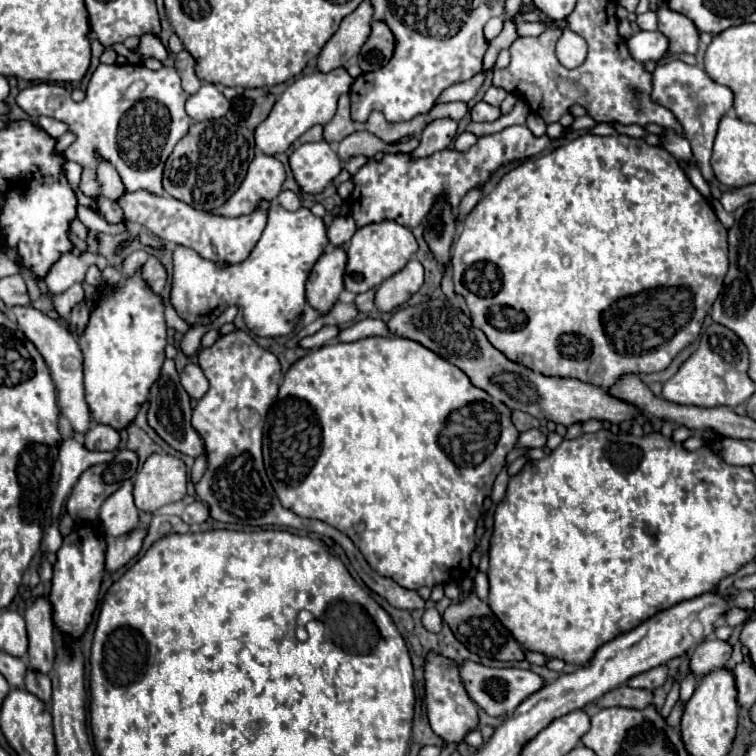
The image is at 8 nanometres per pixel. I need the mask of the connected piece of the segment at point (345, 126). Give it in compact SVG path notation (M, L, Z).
M344 93L338 101L338 111L336 111L334 119L324 125L324 139L330 145L338 145L350 133L362 131L362 129L364 129L362 123L352 121L352 117L350 117L350 97L348 97L348 93Z

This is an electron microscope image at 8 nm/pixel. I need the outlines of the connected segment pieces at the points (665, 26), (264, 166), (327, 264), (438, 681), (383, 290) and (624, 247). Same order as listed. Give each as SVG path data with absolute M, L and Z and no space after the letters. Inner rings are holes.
M664 3L658 11L658 29L670 39L670 53L696 53L698 51L698 29L696 25L684 17L682 13L676 13L668 9Z
M258 151L254 161L250 163L250 173L242 181L240 189L214 213L226 217L252 213L258 207L260 199L276 201L278 193L282 191L284 179L286 179L284 165L274 155L266 155Z
M344 245L332 247L320 255L314 269L310 271L306 281L306 297L316 311L328 313L338 301L338 295L344 289L346 259Z
M436 669L426 675L426 709L432 731L444 741L460 741L478 725L478 705L468 697L460 675L452 669Z
M412 259L402 271L388 277L376 289L376 307L386 313L394 311L404 301L408 301L422 287L422 283L424 283L424 267L418 259Z
M586 133L546 155L520 163L502 177L496 189L486 195L464 219L462 231L454 243L452 271L460 309L472 319L472 325L482 329L488 341L510 361L526 365L542 375L574 377L608 389L624 373L656 373L666 369L672 359L698 337L706 311L716 301L728 271L728 241L726 229L718 221L708 199L700 195L700 191L690 183L678 165L676 157L672 157L664 147L648 145L642 139L632 139L626 135L600 137ZM686 285L700 285L700 299L696 299L696 293L692 293L692 289Z

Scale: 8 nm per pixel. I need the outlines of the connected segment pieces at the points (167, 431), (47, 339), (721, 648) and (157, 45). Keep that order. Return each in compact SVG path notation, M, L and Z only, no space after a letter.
M166 359L162 373L158 377L158 381L154 383L154 387L150 389L150 411L148 411L148 423L152 425L152 429L176 451L190 455L190 457L198 457L204 453L204 441L200 439L200 435L192 429L190 425L190 417L192 417L192 405L190 405L190 397L184 391L184 387L180 385L180 377L176 373L174 361Z
M14 307L14 315L16 321L20 325L20 329L24 331L24 335L36 345L36 349L40 351L40 355L44 357L56 391L58 391L58 407L60 413L64 417L68 417L72 431L78 435L84 435L90 429L90 421L92 421L92 413L90 407L84 399L84 383L82 383L82 351L78 347L78 339L68 331L68 327L60 325L58 321L50 319L48 315L44 315L42 311L34 309L34 307Z
M706 639L690 653L690 671L698 677L704 677L712 669L720 669L732 655L730 641L720 639Z
M144 35L144 37L140 37L140 47L138 47L136 51L140 53L142 59L146 59L146 57L156 57L158 61L164 61L164 59L168 57L166 47L164 47L162 41L160 41L158 37L154 37L154 35Z

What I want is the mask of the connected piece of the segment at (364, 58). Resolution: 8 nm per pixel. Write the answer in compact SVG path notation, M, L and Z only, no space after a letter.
M374 21L372 33L370 33L368 41L364 43L360 57L358 57L360 69L362 71L382 69L390 61L390 57L394 53L394 45L396 45L396 41L394 41L394 35L388 29L388 25L384 25L384 21Z

